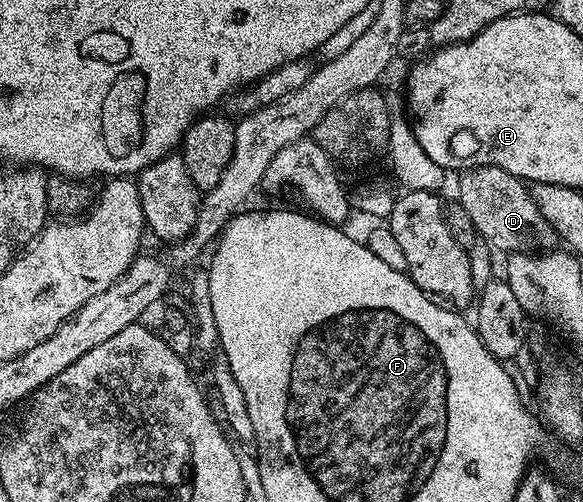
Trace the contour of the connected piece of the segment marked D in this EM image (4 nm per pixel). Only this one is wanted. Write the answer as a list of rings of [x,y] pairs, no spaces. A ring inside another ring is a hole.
[[[499,166],[467,168],[460,176],[456,199],[474,222],[478,237],[490,249],[498,248],[504,254],[533,254],[538,250],[553,250],[558,247],[557,231],[549,225],[547,218],[543,218],[543,214],[539,214],[539,206],[535,206],[533,193],[526,181],[507,174],[507,170],[499,170]]]

